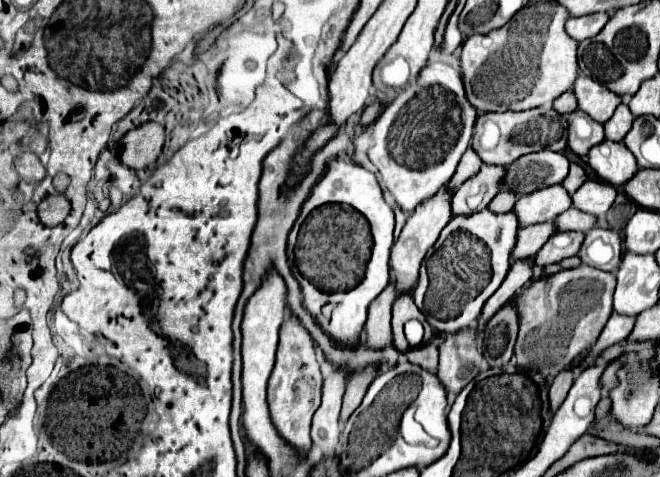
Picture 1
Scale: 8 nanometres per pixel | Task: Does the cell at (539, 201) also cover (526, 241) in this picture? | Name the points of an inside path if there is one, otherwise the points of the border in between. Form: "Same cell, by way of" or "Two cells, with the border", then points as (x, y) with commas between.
Two cells, with the border (521, 227), (528, 227), (529, 225), (544, 223), (547, 221), (554, 221)

